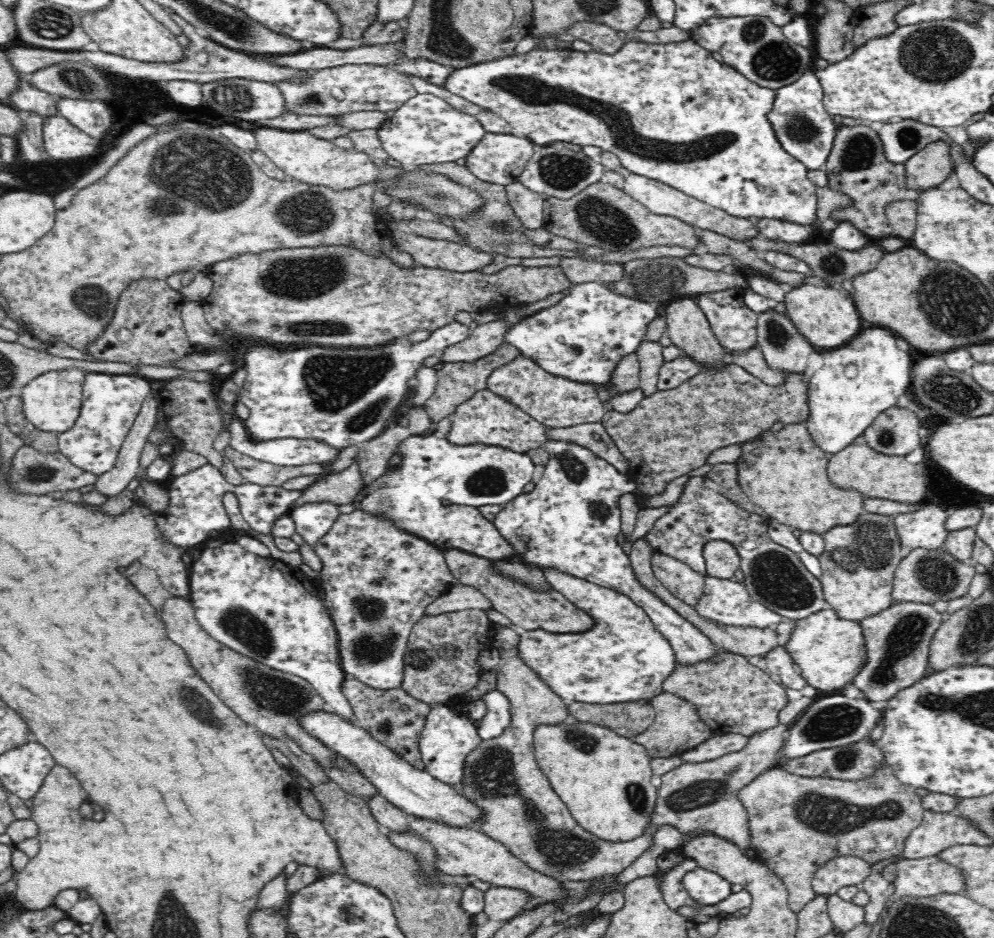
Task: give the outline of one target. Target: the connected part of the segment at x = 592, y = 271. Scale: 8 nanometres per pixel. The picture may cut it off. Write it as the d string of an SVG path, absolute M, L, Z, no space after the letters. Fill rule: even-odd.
M562 257L559 264L571 285L590 282L609 284L624 277L623 266L620 264L603 264L602 261L579 257Z

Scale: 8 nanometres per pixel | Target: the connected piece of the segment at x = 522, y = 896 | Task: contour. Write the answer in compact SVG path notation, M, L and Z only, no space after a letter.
M506 886L492 887L484 894L484 914L494 921L508 921L530 908L526 891Z

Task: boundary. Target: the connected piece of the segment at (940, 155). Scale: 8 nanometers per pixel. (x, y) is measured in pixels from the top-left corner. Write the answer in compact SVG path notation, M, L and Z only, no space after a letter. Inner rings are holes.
M940 140L920 150L904 166L906 186L917 191L940 186L955 171L950 147Z

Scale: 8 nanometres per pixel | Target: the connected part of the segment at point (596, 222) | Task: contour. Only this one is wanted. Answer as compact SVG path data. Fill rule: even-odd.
M603 181L587 186L570 200L544 196L543 227L554 236L600 247L607 252L631 251L656 245L678 245L692 248L694 252L703 251L703 246L699 241L701 229L672 216L653 214L634 198L626 195L623 189Z

